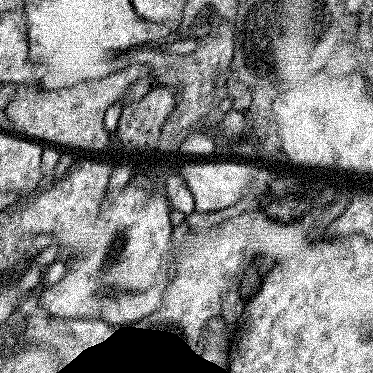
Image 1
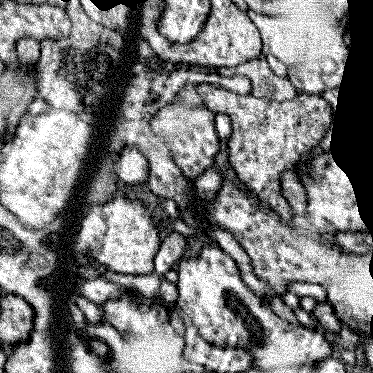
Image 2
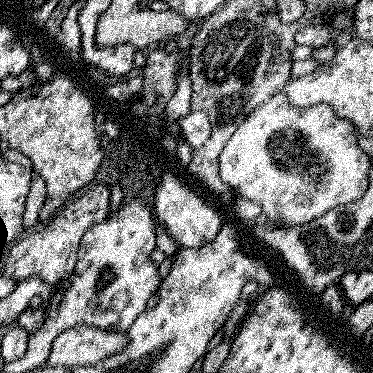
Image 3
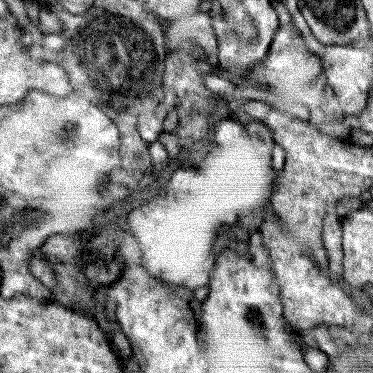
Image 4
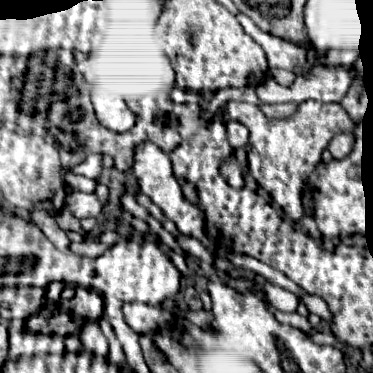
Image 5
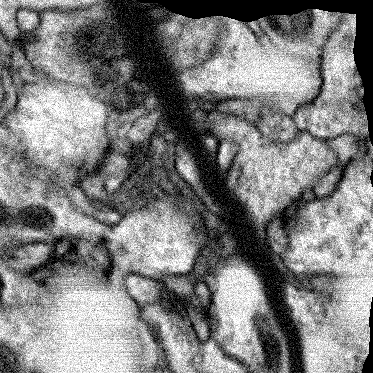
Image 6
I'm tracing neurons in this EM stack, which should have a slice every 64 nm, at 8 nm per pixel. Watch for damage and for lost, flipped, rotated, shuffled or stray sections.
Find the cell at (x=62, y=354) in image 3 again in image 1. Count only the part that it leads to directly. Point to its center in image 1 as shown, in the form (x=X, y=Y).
(x=121, y=310)

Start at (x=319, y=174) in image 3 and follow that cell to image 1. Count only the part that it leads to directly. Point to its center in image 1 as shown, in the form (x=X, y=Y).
(x=329, y=128)

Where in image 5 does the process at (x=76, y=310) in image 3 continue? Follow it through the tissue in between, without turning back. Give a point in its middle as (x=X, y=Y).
(x=294, y=364)

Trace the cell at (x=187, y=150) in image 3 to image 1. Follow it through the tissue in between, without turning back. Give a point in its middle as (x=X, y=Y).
(x=233, y=121)

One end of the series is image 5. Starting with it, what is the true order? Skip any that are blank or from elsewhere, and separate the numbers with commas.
5, 6, 2, 1, 4, 3

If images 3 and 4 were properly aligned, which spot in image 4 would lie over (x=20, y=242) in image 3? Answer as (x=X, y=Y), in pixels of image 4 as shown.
(x=343, y=294)

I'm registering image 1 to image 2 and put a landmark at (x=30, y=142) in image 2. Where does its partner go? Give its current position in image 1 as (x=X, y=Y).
(x=352, y=102)

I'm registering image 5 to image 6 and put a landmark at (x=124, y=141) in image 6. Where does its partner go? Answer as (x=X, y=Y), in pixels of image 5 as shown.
(x=83, y=179)

